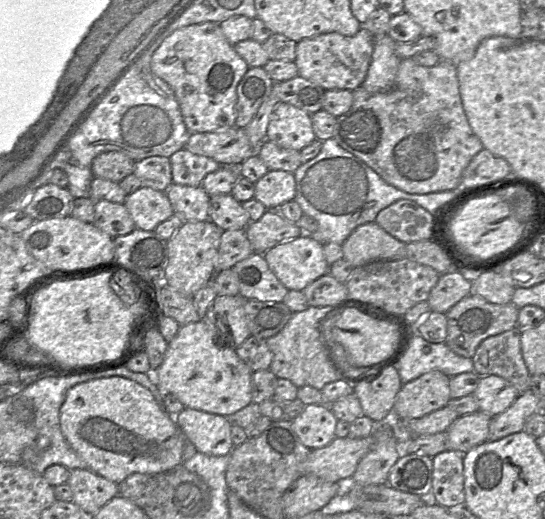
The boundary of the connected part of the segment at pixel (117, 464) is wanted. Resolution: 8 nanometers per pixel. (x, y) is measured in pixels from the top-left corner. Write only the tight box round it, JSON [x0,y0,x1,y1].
[59,377,186,484]

